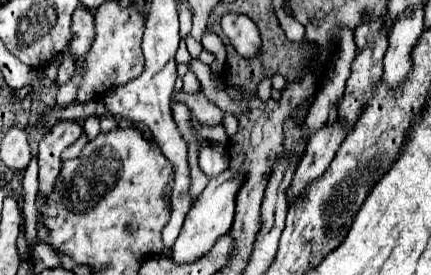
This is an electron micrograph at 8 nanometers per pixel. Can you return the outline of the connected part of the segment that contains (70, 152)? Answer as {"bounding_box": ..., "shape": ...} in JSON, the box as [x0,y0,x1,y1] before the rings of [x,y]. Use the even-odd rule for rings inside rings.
{"bounding_box":[61,133,87,162],"shape":[[[83,133],[75,143],[73,143],[63,151],[63,153],[61,154],[61,161],[64,162],[69,158],[76,158],[77,156],[79,156],[81,150],[85,147],[86,144],[87,137]]]}

